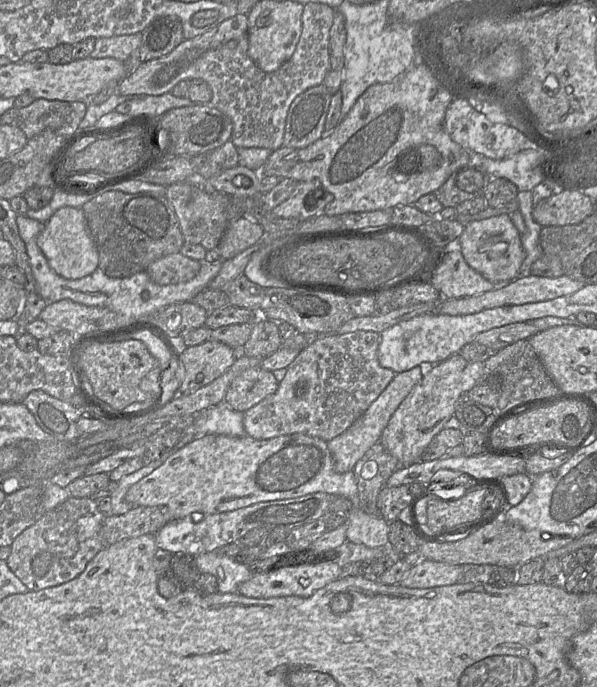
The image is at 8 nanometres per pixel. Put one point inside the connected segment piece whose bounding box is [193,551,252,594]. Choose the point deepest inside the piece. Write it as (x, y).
(229, 574)

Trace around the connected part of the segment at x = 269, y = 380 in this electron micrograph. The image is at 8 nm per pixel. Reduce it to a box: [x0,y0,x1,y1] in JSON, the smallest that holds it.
[224,367,279,413]

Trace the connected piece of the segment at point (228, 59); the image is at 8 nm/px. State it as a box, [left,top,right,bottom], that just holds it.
[116,2,335,151]

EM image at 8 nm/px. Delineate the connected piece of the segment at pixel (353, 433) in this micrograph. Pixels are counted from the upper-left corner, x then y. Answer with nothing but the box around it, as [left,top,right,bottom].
[328,367,423,473]

